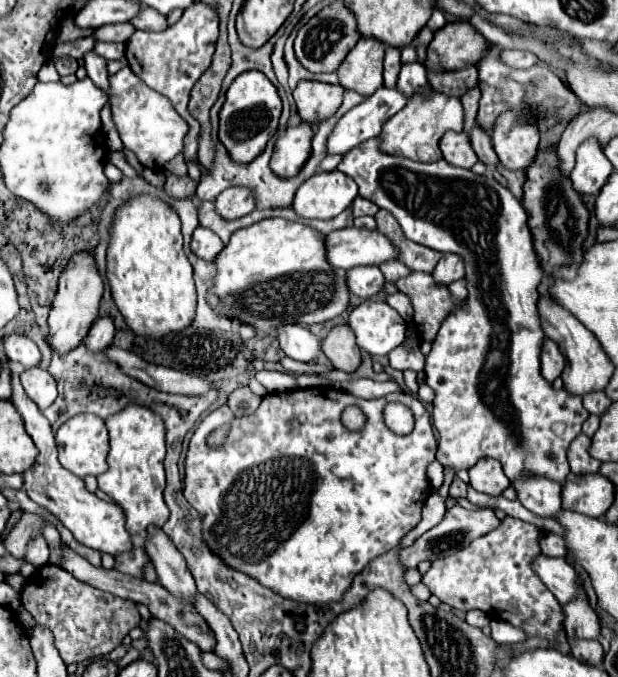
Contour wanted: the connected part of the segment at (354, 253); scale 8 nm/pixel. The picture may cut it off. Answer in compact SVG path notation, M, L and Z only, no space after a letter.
M345 227L325 235L325 249L327 261L337 269L379 265L397 257L397 249L385 235L357 227Z

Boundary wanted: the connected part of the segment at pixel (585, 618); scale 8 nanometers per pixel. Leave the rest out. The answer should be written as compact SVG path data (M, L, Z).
M583 597L575 599L573 603L567 603L563 611L565 611L565 633L569 641L599 639L601 635L599 619Z

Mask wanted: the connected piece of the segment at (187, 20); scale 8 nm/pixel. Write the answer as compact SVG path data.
M195 1L193 7L183 11L183 17L173 27L167 27L161 33L135 31L131 35L131 39L127 41L127 51L125 51L131 57L129 61L133 61L133 57L135 57L135 63L139 65L137 75L151 89L157 89L161 95L165 95L173 103L177 113L187 121L189 135L185 137L183 157L185 157L185 163L197 163L199 167L201 167L201 163L197 159L197 151L199 151L199 131L201 129L199 129L197 119L193 119L193 115L189 113L187 103L189 103L189 93L191 93L193 85L211 65L217 35L219 35L219 17L217 17L215 9Z

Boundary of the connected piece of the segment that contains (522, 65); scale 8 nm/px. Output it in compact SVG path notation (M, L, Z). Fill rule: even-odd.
M505 49L505 51L501 51L501 61L503 61L507 67L513 67L513 69L529 69L529 67L533 67L539 59L537 59L537 55L533 55L533 53L529 53L529 51Z

